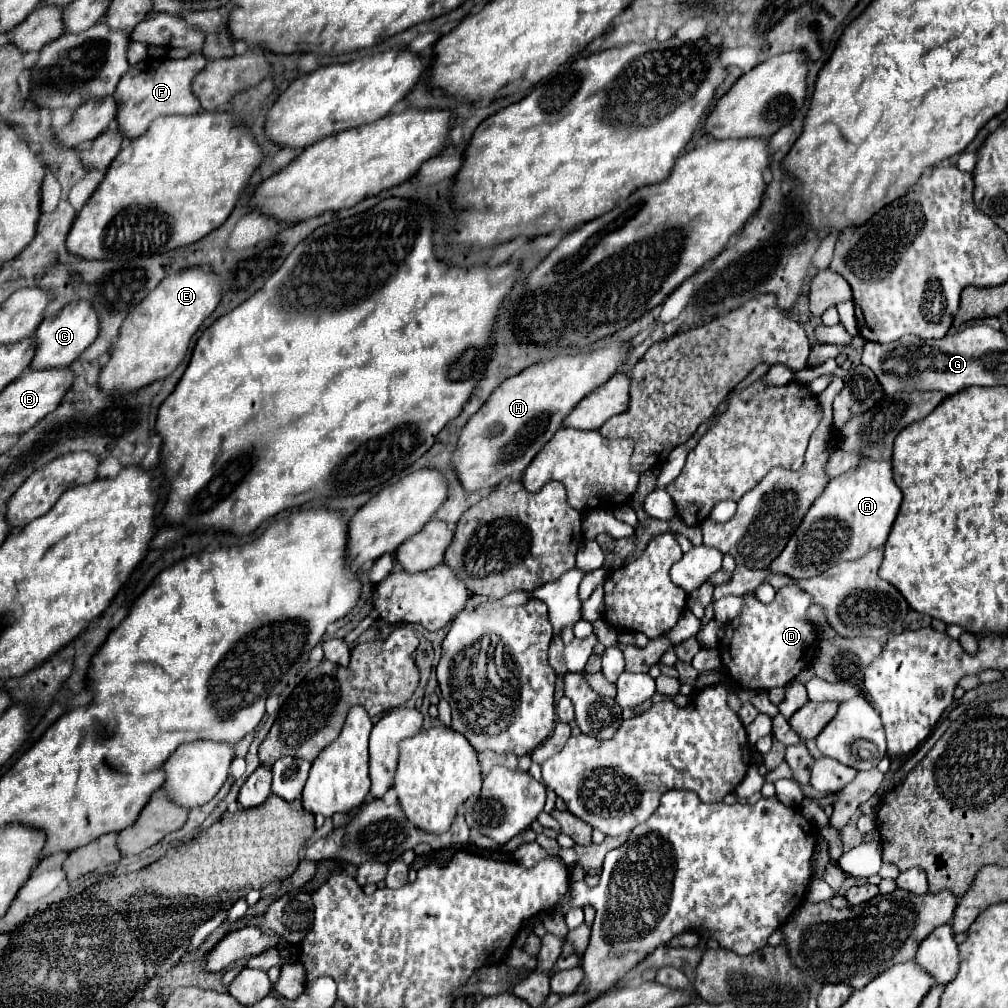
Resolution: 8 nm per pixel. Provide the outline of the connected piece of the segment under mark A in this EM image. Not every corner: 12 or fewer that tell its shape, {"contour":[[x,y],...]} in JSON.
{"contour":[[862,458],[768,572],[802,580],[884,546],[902,492]]}

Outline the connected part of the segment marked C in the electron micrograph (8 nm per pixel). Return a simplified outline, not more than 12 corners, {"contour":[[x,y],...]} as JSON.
{"contour":[[86,300],[42,320],[30,370],[70,366],[96,340]]}

